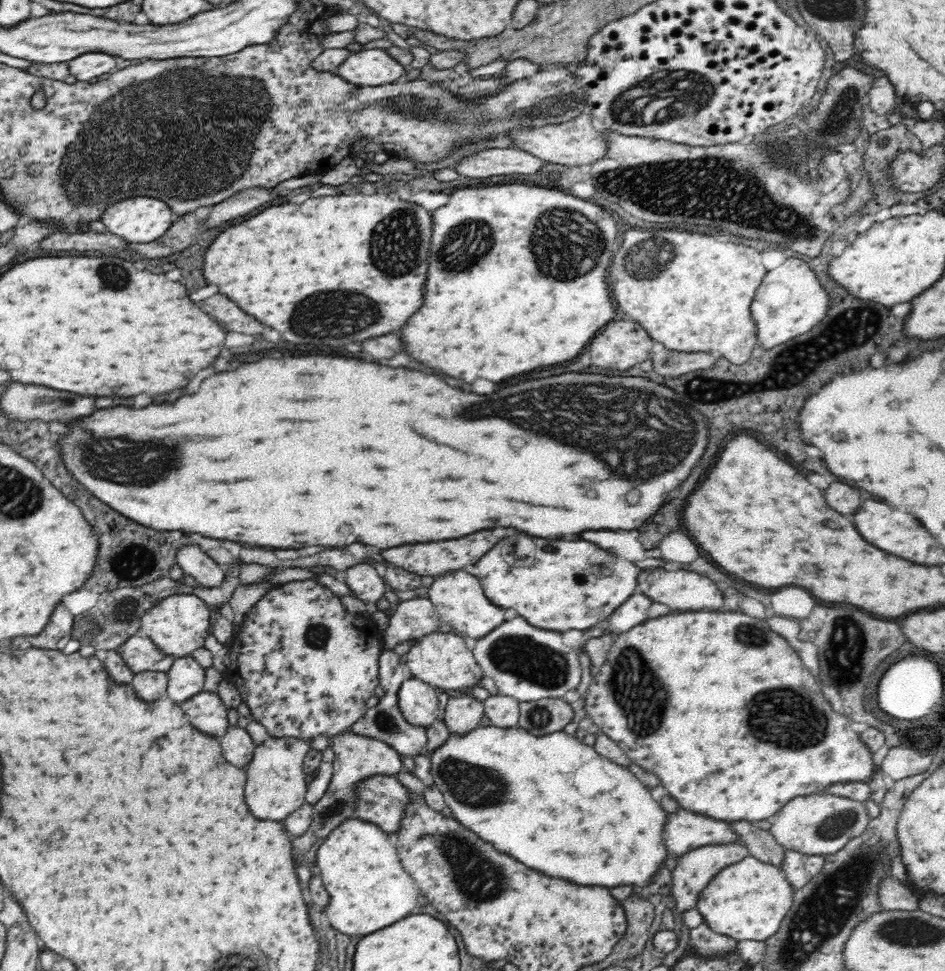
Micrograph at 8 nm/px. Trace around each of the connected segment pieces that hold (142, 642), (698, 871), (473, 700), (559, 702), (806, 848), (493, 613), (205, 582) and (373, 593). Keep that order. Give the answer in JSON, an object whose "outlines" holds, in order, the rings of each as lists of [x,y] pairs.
{"outlines":[[[[131,636],[120,650],[121,658],[132,672],[160,671],[168,672],[175,658],[170,658],[160,651],[148,637]]],[[[742,843],[706,844],[706,846],[694,848],[690,852],[678,858],[677,864],[672,871],[672,890],[669,895],[669,902],[674,913],[698,906],[698,900],[702,892],[719,871],[732,864],[741,862],[750,856],[750,850]]],[[[470,692],[451,694],[445,707],[443,722],[452,734],[466,735],[480,727],[485,715],[483,702]]],[[[564,697],[519,703],[519,711],[517,726],[534,736],[546,736],[562,731],[574,718],[572,705],[566,702]]],[[[824,793],[790,800],[771,819],[771,833],[784,849],[809,855],[831,855],[842,850],[868,828],[870,816],[863,801]]],[[[464,570],[436,577],[434,583],[428,587],[427,599],[434,604],[436,613],[443,623],[452,626],[456,632],[464,632],[472,638],[482,639],[506,620],[504,610],[496,608],[486,598],[480,582]]],[[[187,544],[178,549],[176,559],[183,572],[194,576],[204,587],[216,587],[224,581],[224,569],[218,566],[197,544]]],[[[358,563],[346,569],[346,585],[359,600],[362,600],[370,608],[370,613],[376,612],[376,603],[384,597],[385,583],[380,577],[378,568],[368,566],[366,563]]]]}

